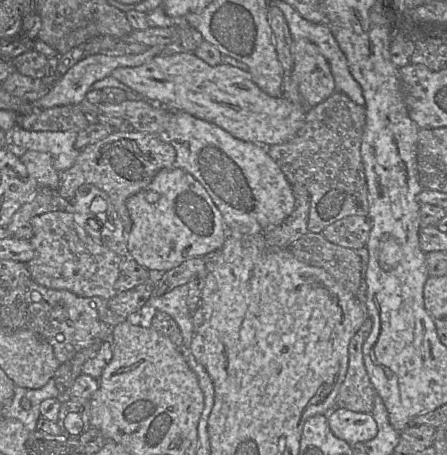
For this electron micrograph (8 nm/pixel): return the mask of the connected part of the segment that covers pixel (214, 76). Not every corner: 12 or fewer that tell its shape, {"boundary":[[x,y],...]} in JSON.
{"boundary":[[159,54],[110,76],[170,112],[263,147],[308,108],[248,71]]}

